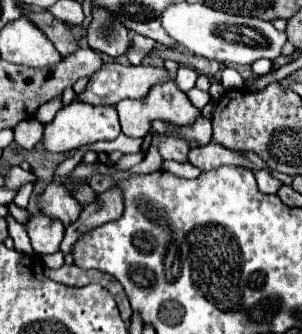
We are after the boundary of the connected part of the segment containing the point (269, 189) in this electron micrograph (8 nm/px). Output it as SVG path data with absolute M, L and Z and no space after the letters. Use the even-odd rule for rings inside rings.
M255 170L255 178L257 178L257 188L263 194L277 194L277 190L281 188L281 180L271 176L269 170Z

